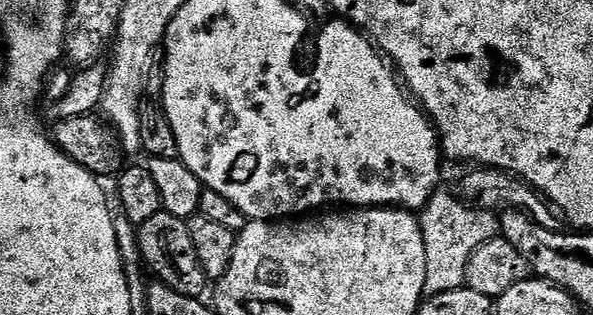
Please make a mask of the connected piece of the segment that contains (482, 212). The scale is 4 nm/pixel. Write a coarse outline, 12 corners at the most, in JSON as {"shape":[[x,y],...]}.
{"shape":[[439,189],[420,211],[431,295],[463,286],[493,210]]}

